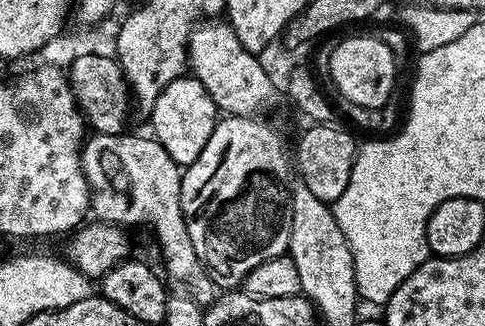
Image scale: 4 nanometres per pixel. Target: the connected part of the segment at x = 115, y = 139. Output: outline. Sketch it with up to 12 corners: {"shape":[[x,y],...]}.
{"shape":[[92,133],[90,213],[152,222],[166,281],[217,287],[181,212],[181,168],[154,136]]}

